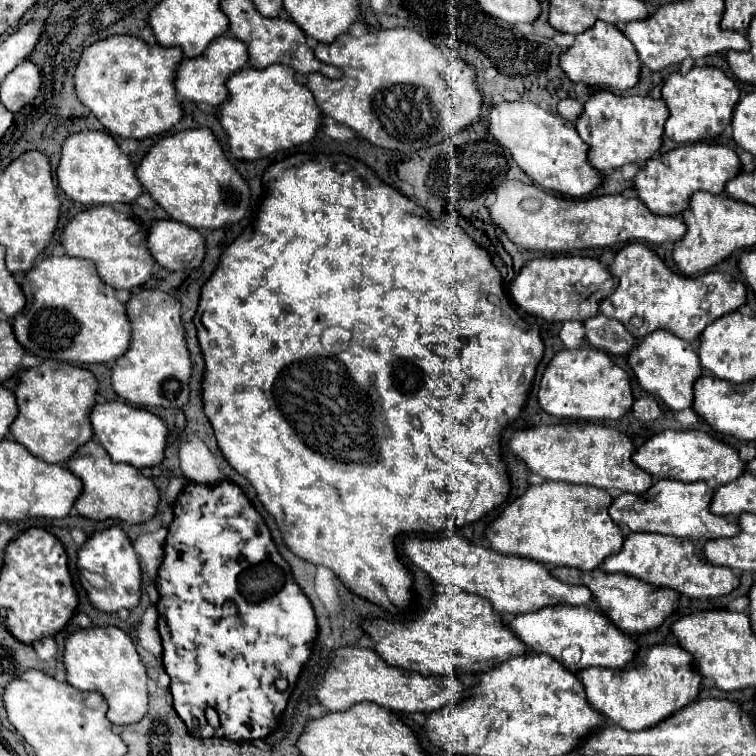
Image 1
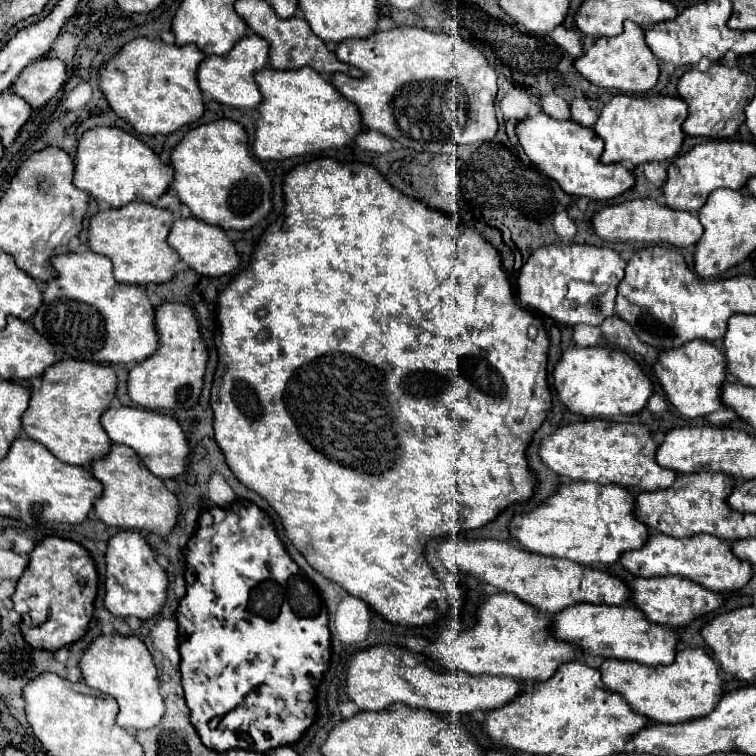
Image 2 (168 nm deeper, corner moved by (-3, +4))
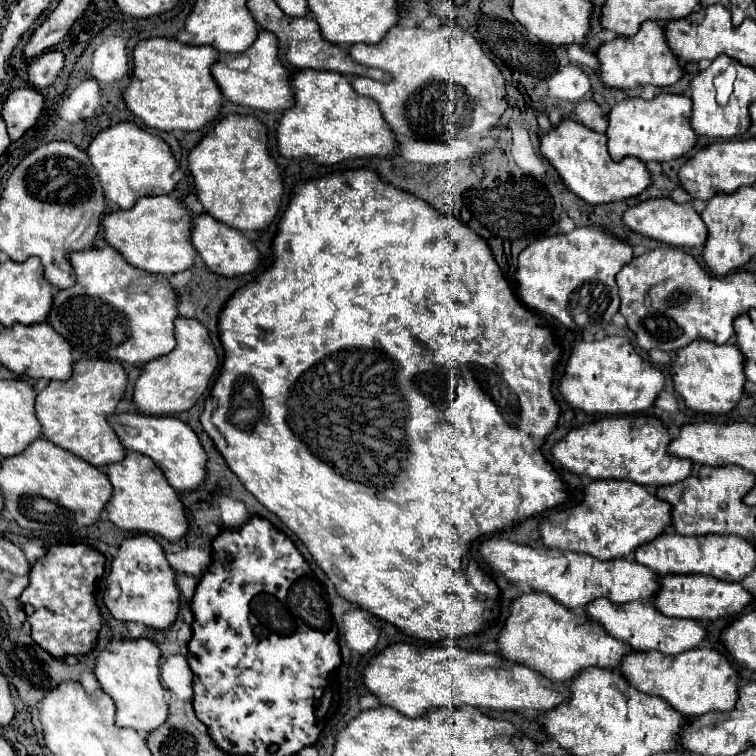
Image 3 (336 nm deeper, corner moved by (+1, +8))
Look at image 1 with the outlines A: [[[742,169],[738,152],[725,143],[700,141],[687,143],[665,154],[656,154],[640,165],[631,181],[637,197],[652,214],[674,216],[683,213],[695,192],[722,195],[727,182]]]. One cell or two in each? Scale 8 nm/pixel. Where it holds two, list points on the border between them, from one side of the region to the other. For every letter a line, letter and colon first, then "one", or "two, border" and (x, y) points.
A: one

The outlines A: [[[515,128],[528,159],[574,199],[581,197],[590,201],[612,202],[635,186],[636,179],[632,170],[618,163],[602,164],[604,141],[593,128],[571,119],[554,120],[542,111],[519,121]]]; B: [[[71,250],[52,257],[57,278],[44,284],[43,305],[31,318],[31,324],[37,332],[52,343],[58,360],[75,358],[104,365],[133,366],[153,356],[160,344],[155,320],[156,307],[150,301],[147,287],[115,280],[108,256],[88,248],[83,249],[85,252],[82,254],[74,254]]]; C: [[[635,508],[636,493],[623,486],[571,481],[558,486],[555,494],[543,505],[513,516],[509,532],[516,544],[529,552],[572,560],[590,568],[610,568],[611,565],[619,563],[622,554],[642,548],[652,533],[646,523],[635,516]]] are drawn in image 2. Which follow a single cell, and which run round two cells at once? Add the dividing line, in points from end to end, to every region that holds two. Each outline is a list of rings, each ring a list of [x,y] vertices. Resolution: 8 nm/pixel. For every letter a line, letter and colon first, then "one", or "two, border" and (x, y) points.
A: one
B: one
C: one

